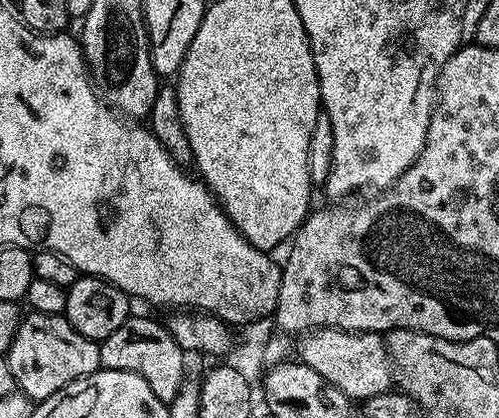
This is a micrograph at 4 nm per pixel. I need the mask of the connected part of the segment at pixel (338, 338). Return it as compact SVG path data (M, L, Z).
M319 327L316 331L305 332L297 340L296 355L300 362L316 369L316 373L320 373L324 381L336 385L336 389L340 389L340 393L344 393L351 401L376 397L380 393L391 390L392 364L390 354L386 352L386 340L381 334L373 331L341 331L335 327Z

